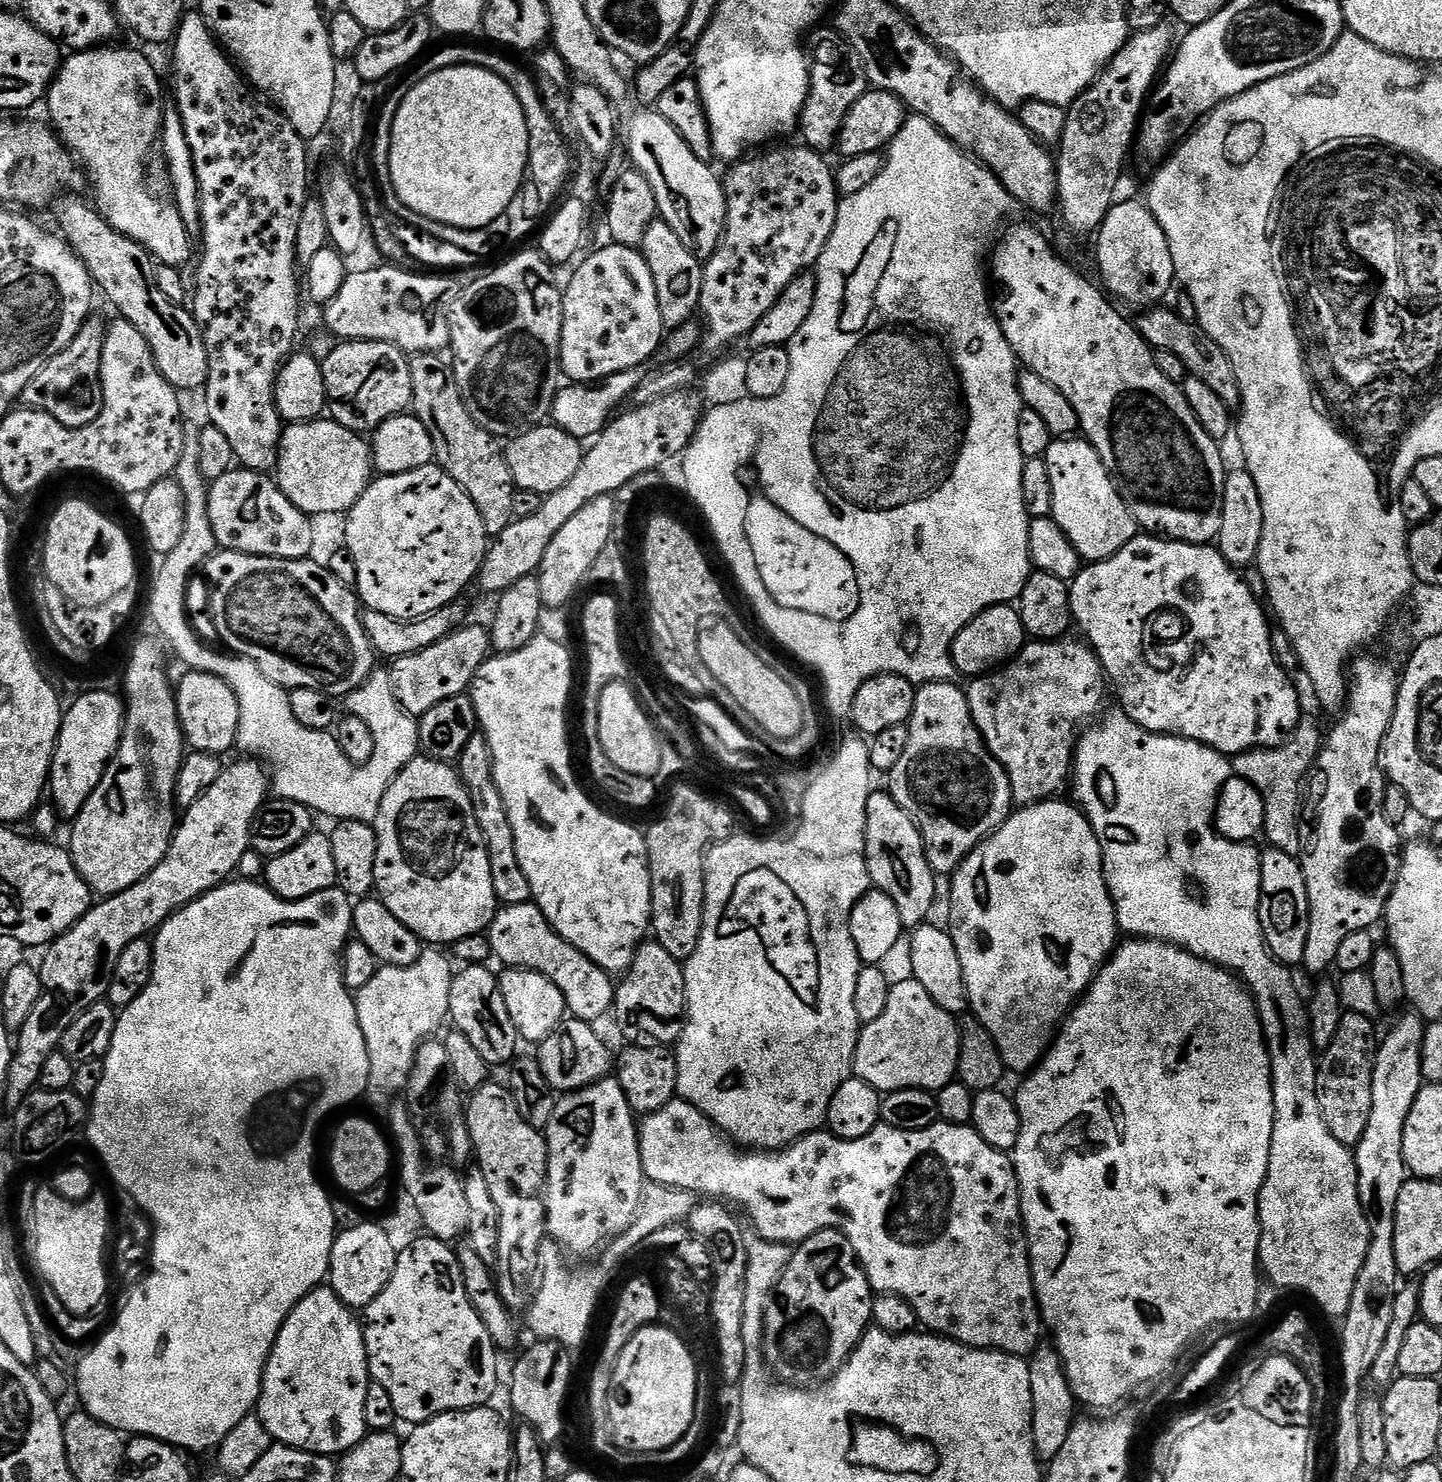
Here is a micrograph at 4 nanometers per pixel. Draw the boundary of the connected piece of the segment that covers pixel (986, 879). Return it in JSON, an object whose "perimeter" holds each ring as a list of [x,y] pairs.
{"perimeter":[[[1064,798],[1041,800],[1039,804],[1020,806],[1008,817],[1006,823],[987,836],[968,857],[960,863],[958,870],[950,877],[952,883],[952,909],[948,912],[947,927],[954,938],[954,946],[958,946],[958,962],[962,962],[962,978],[966,982],[968,1002],[971,1015],[990,1030],[998,1050],[1002,1054],[1002,1062],[1009,1073],[1027,1074],[1044,1059],[1061,1023],[1062,1018],[1076,1006],[1076,1001],[1087,992],[1096,973],[1103,968],[1109,956],[1118,947],[1118,925],[1116,907],[1112,901],[1110,890],[1104,877],[1104,859],[1102,849],[1088,817],[1075,803],[1067,804]]]}

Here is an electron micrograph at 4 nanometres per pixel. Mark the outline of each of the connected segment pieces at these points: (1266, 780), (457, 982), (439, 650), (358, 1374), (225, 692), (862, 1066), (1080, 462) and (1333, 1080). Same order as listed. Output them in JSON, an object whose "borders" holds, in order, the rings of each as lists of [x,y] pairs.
{"borders":[[[[1304,718],[1301,719],[1300,725],[1296,727],[1295,732],[1276,748],[1254,748],[1250,752],[1240,753],[1239,756],[1232,760],[1233,773],[1239,779],[1245,780],[1246,783],[1252,785],[1264,801],[1263,835],[1268,836],[1267,843],[1273,848],[1280,848],[1291,856],[1299,857],[1300,854],[1302,843],[1302,789],[1305,787],[1306,777],[1313,771],[1316,758],[1320,755],[1321,747],[1322,732],[1320,736],[1319,722]]],[[[468,964],[460,968],[461,972],[459,969],[453,975],[448,1015],[451,1023],[456,1023],[453,1024],[455,1031],[466,1034],[466,1038],[470,1038],[470,1043],[476,1047],[478,1054],[482,1054],[482,1058],[486,1058],[490,1066],[508,1066],[517,1055],[518,1037],[514,1022],[510,1022],[510,1010],[506,1010],[506,998],[502,998],[497,973],[492,973],[490,968],[483,964]]],[[[465,623],[450,633],[442,642],[418,650],[418,654],[398,656],[391,661],[390,671],[394,682],[394,698],[417,718],[424,716],[426,710],[446,702],[446,698],[463,696],[471,689],[474,674],[483,666],[493,651],[492,637],[489,629],[480,624]]],[[[321,1286],[306,1294],[306,1298],[294,1306],[274,1342],[264,1367],[258,1415],[275,1443],[313,1452],[315,1456],[336,1458],[358,1447],[369,1431],[366,1422],[366,1390],[369,1383],[364,1325],[357,1313],[341,1302],[332,1287]]],[[[191,670],[183,674],[185,676],[178,680],[175,689],[180,728],[184,732],[187,747],[194,752],[223,757],[224,752],[237,747],[236,735],[240,721],[238,698],[228,683],[214,674]]],[[[905,978],[891,985],[886,1008],[881,1015],[860,1029],[854,1072],[861,1080],[874,1086],[881,1094],[906,1090],[907,1088],[927,1088],[939,1090],[953,1083],[960,1057],[960,1029],[953,1013],[942,1010],[920,983]]],[[[1084,438],[1053,439],[1043,457],[1050,470],[1050,486],[1054,490],[1052,519],[1062,526],[1066,538],[1088,562],[1108,560],[1122,546],[1126,546],[1138,534],[1138,525],[1132,516],[1117,481],[1093,444]]],[[[1345,1011],[1338,1025],[1338,1032],[1329,1048],[1318,1060],[1316,1081],[1318,1082],[1318,1106],[1330,1134],[1338,1138],[1347,1148],[1355,1149],[1369,1125],[1373,1105],[1372,1083],[1374,1082],[1375,1060],[1378,1047],[1376,1023],[1366,1014]]]]}

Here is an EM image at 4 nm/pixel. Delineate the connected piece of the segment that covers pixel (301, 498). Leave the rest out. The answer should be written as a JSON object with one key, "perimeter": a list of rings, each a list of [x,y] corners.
{"perimeter":[[[331,418],[288,424],[280,440],[280,460],[274,469],[280,489],[309,518],[347,513],[374,479],[369,441]]]}

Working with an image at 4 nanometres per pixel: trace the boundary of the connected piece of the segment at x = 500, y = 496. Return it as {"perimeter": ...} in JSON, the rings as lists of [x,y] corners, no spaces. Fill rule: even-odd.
{"perimeter":[[[416,354],[409,359],[408,365],[410,366],[410,386],[412,387],[411,411],[420,419],[422,426],[426,426],[426,430],[434,442],[435,463],[446,474],[450,474],[450,478],[454,478],[454,482],[458,482],[458,486],[462,486],[462,490],[466,490],[470,502],[474,502],[474,506],[478,506],[478,514],[482,514],[482,526],[486,526],[489,537],[495,538],[513,522],[514,494],[518,490],[512,481],[505,445],[482,426],[478,426],[478,422],[474,422],[474,418],[470,418],[470,410],[466,406],[466,402],[462,402],[462,394],[458,390],[458,382],[452,374],[449,361],[443,355]]]}

